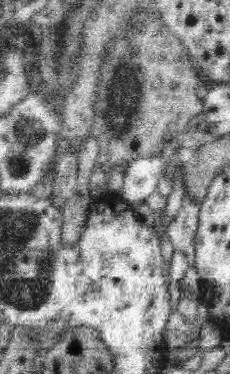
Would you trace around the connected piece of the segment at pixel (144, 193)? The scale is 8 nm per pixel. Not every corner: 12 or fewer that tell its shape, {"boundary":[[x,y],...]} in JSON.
{"boundary":[[161,155],[130,161],[118,200],[145,201],[166,176]]}

